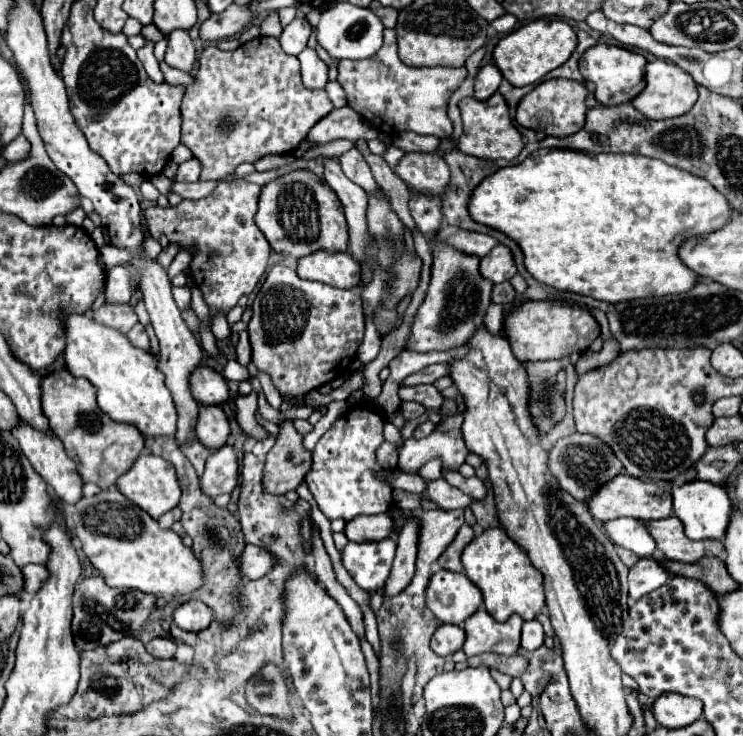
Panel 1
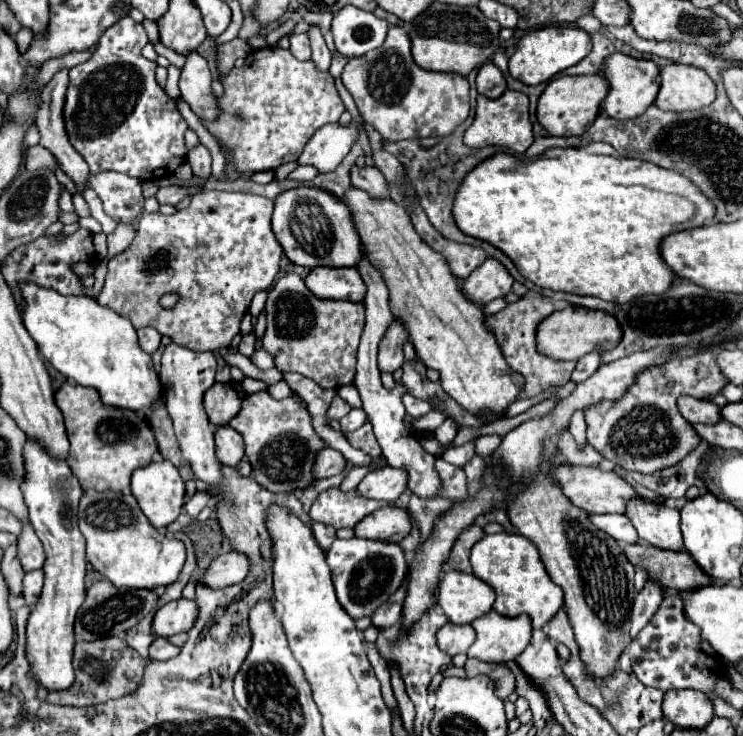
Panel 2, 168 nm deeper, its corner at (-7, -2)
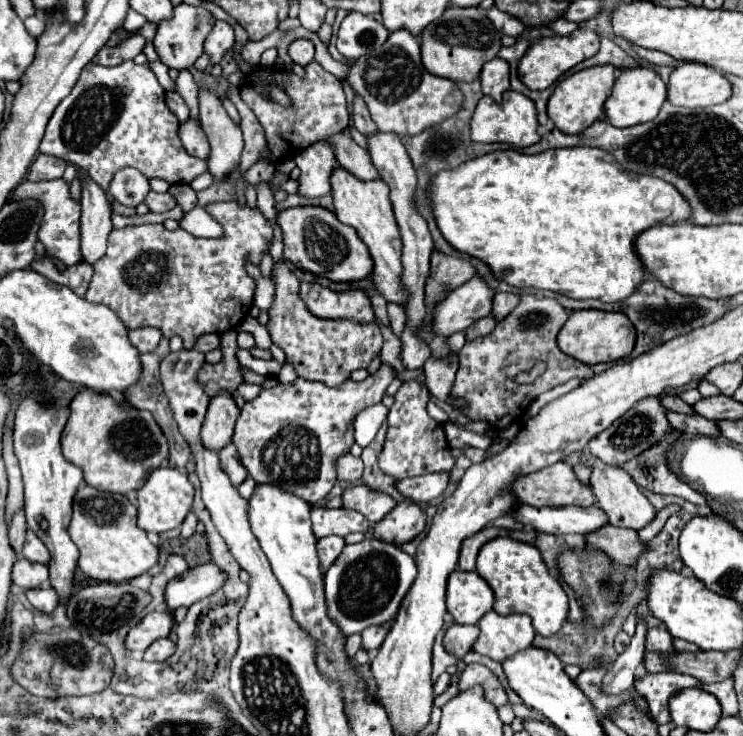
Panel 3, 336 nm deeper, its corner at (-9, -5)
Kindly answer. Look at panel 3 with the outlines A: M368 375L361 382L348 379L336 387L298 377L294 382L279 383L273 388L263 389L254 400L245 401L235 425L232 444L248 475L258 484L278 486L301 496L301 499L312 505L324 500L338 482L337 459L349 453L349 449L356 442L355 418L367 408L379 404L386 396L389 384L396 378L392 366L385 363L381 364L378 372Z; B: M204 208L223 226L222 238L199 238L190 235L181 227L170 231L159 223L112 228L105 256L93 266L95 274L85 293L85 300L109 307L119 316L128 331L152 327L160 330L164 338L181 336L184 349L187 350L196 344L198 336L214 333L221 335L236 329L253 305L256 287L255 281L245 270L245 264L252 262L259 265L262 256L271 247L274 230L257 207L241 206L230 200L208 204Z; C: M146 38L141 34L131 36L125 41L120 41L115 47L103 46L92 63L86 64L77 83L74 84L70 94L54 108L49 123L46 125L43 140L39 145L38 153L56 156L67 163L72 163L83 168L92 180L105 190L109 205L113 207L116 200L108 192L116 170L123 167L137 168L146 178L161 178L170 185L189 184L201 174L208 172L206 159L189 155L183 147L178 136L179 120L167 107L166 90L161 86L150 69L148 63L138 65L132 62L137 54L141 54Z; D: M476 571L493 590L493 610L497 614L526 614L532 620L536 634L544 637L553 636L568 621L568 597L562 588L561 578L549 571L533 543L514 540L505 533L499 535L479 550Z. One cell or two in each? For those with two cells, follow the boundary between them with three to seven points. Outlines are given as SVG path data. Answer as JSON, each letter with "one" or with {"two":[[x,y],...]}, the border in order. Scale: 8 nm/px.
{"A":"one","B":"one","C":{"two":[[131,61],[125,60],[116,65],[107,66],[100,65],[97,62],[92,63]]},"D":"one"}

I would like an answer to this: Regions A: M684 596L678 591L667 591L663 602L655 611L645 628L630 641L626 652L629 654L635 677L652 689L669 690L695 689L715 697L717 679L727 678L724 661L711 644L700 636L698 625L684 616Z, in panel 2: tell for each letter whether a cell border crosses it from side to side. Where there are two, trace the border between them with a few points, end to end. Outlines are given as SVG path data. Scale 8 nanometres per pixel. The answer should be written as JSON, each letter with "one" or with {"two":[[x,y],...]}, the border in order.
{"A":"one"}

